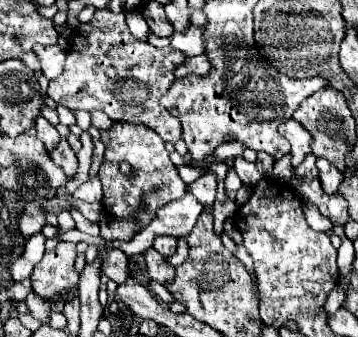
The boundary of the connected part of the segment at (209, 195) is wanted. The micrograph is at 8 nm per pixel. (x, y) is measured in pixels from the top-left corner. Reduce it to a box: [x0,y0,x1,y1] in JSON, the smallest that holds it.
[187,172,217,206]

